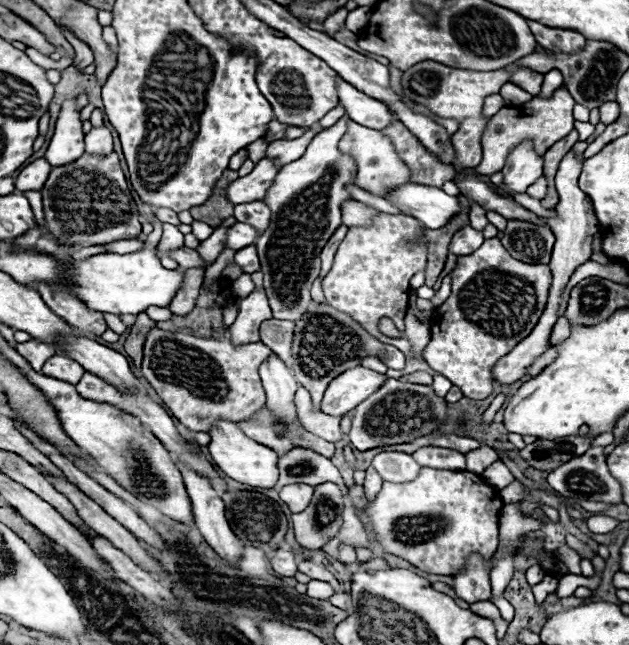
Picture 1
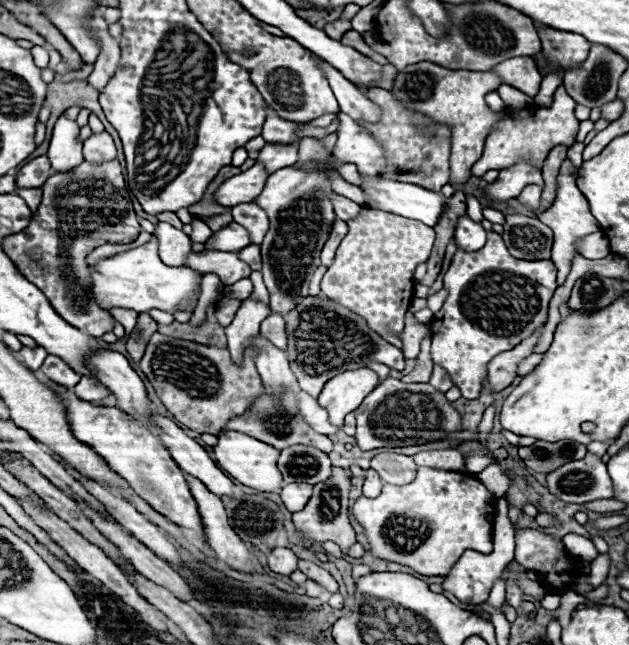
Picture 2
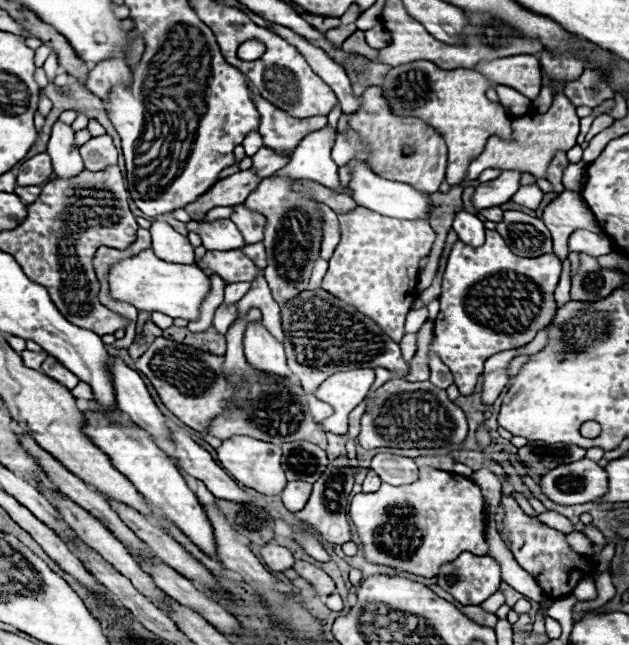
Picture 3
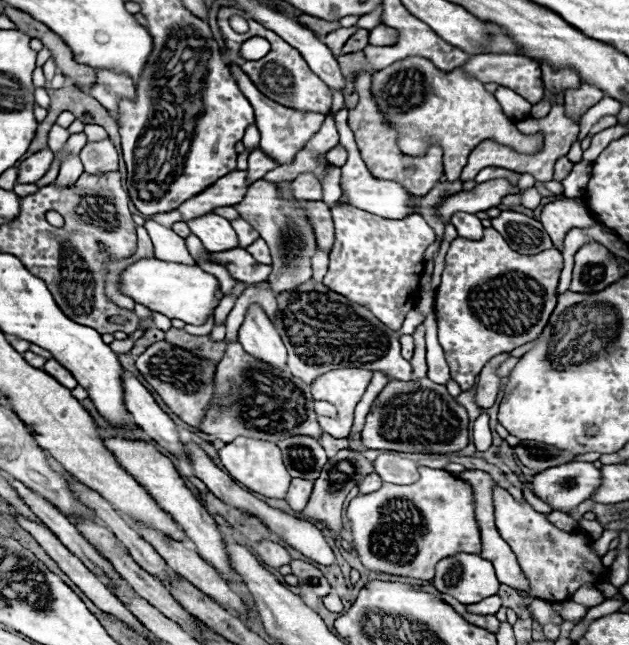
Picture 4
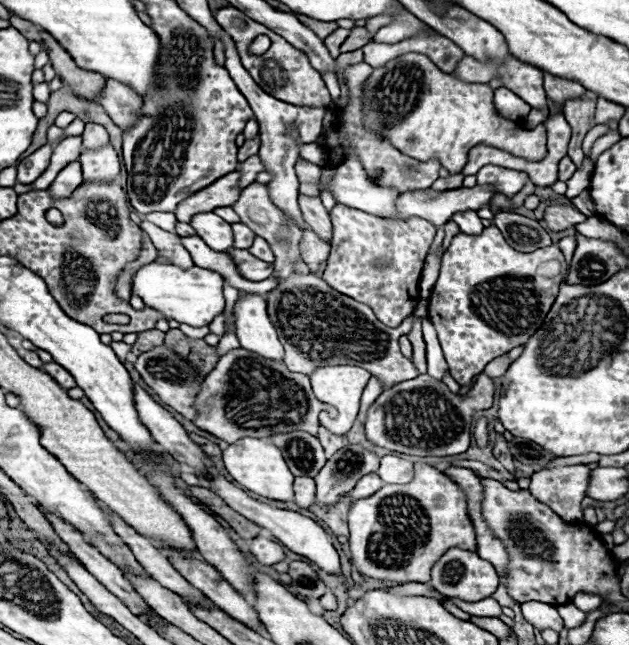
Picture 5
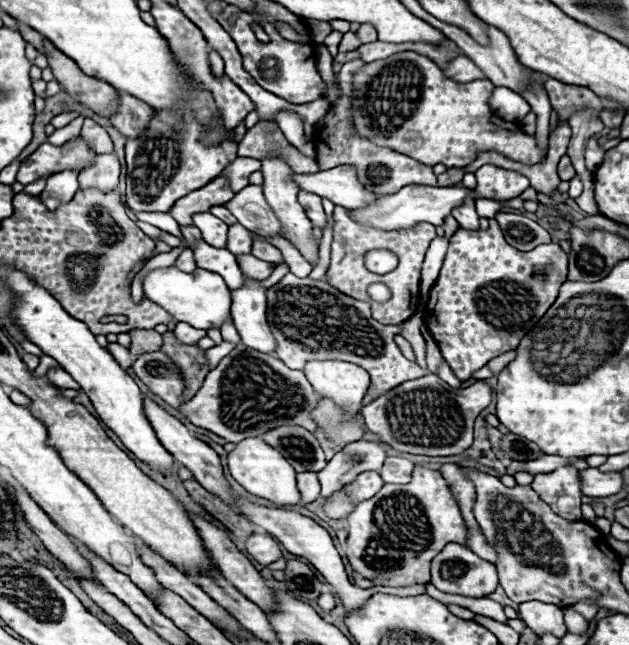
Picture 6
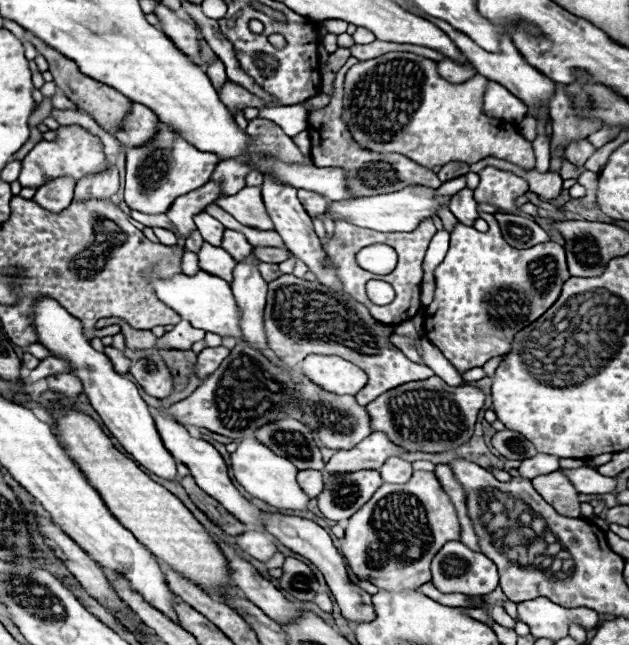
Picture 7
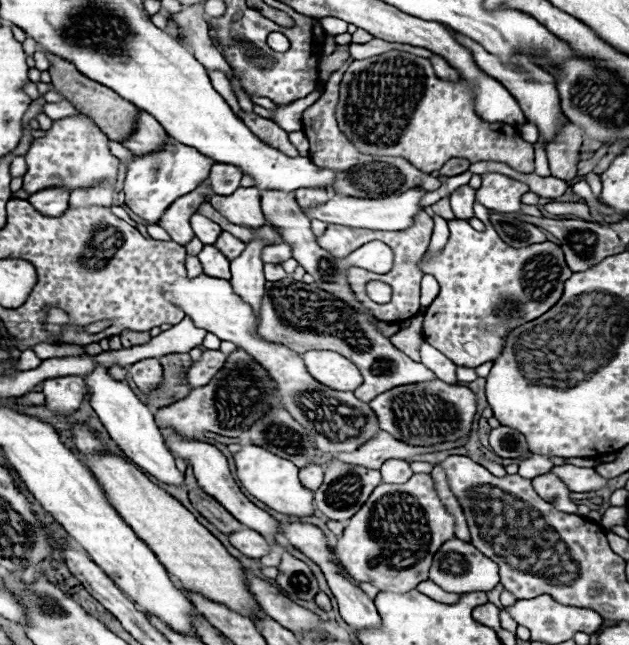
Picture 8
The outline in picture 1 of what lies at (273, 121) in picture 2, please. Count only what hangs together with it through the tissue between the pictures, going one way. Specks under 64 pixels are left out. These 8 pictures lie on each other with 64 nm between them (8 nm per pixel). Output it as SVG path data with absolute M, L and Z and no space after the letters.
M272 120L270 122L270 128L268 128L268 134L264 136L268 142L274 142L274 140L282 140L284 138L284 134L286 134L286 128L288 126L284 126L284 124L280 124L278 120Z

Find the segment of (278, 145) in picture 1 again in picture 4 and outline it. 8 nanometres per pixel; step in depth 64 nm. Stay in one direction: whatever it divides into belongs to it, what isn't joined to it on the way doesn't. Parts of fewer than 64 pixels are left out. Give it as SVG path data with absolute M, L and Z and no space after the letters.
M254 150L248 158L248 182L256 182L264 178L264 174L274 170L276 166L278 164L272 158L268 158L262 150Z

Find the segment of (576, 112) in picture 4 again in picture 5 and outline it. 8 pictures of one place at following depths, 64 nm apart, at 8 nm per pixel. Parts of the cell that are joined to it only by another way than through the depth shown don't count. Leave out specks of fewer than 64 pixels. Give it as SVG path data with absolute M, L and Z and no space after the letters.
M586 90L584 96L572 98L572 100L568 100L568 104L564 104L564 116L568 118L568 122L572 126L572 140L568 146L568 156L576 166L580 166L584 160L582 138L592 128L590 122L592 122L592 114L596 108L596 100L598 100L598 94L592 90Z

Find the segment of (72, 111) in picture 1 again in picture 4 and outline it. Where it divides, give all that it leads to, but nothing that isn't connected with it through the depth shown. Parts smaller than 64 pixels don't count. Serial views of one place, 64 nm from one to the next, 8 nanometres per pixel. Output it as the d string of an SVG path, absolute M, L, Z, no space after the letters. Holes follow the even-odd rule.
M54 124L52 130L50 130L50 136L48 136L48 148L50 148L54 154L62 152L62 148L64 148L66 142L68 142L68 138L70 138L68 128L62 128L62 126ZM64 154L60 160L60 174L56 178L56 184L58 186L70 186L72 182L76 182L76 178L80 178L82 172L84 172L84 168L82 168L80 158Z

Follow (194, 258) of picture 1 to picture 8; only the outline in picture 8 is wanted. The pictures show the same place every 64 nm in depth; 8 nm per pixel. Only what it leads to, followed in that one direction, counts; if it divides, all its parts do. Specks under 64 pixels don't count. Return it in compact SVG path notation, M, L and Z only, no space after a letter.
M264 264L264 276L270 282L276 282L280 278L286 278L286 272L282 270L280 264Z

